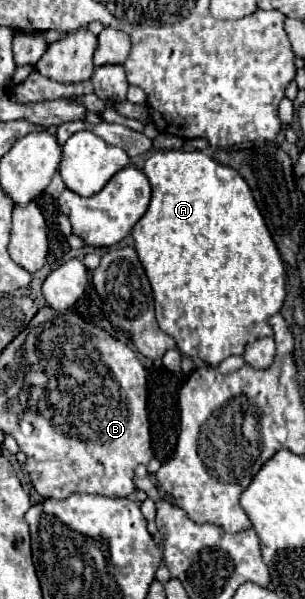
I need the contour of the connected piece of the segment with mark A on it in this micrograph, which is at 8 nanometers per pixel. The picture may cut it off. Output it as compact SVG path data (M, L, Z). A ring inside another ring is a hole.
M162 150L162 152L154 152L146 164L144 164L144 174L150 180L152 186L152 200L148 204L146 214L136 222L132 236L134 236L134 248L138 252L138 258L142 260L142 266L146 270L146 276L150 280L152 292L154 292L154 304L156 304L156 320L158 326L176 340L176 346L182 354L190 356L192 360L210 364L212 368L216 368L224 358L232 356L232 354L242 354L244 346L248 342L254 342L258 338L264 336L272 336L272 328L266 324L266 320L270 316L274 316L284 302L286 296L286 284L284 284L284 264L280 260L278 248L264 224L264 218L252 198L252 192L248 188L248 184L244 182L244 178L232 170L230 166L222 166L216 160L212 160L210 156L206 156L200 150L184 152L182 150Z

